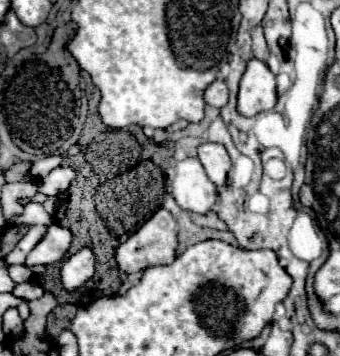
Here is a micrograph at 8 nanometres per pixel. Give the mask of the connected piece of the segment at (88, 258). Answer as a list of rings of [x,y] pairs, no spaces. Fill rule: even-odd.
[[[81,248],[77,254],[69,256],[61,268],[61,284],[65,290],[75,292],[85,284],[90,275],[94,275],[95,256],[89,248]]]

